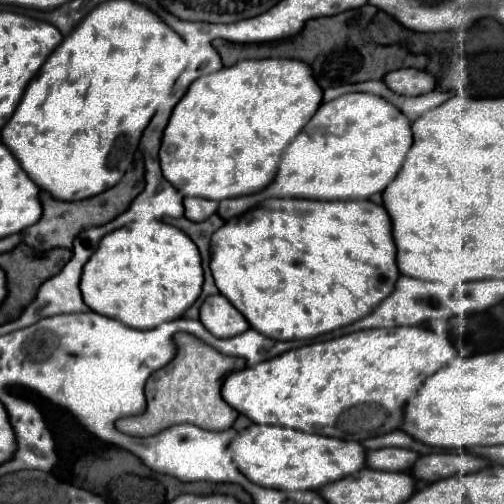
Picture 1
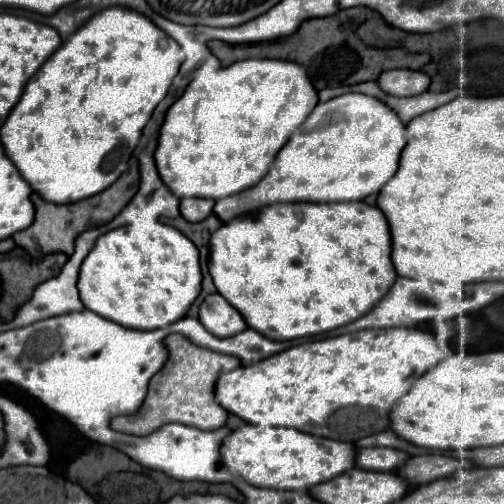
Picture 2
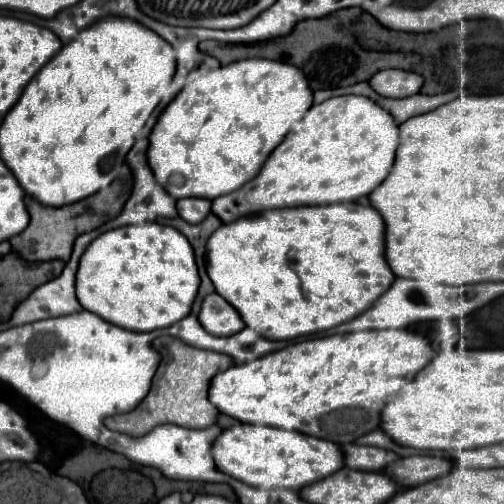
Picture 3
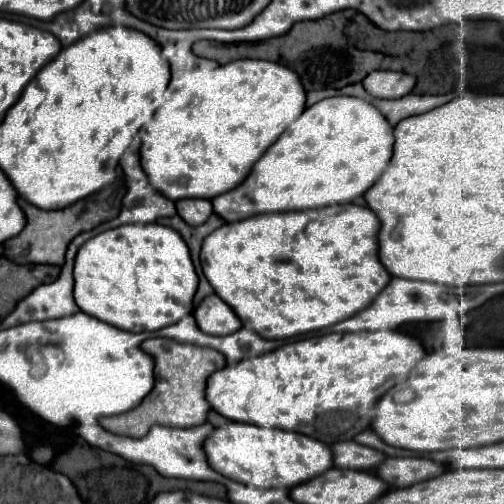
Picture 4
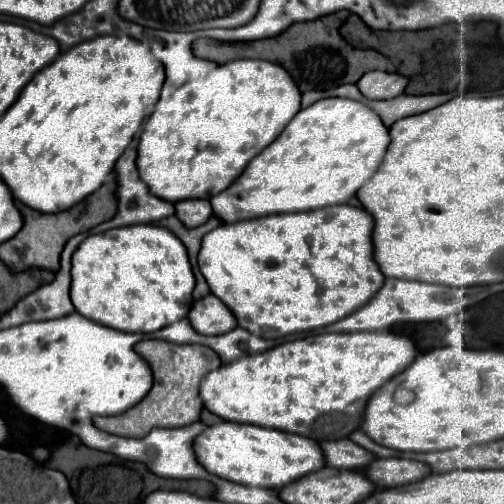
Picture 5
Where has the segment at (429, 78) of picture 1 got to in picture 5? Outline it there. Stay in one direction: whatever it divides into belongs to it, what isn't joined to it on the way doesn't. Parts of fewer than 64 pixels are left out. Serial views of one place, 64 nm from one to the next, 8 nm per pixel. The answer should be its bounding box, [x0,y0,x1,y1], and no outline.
[356,72,408,100]

